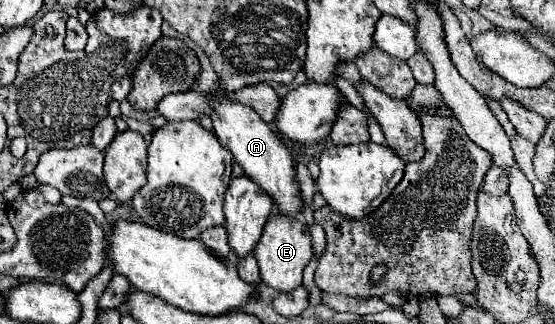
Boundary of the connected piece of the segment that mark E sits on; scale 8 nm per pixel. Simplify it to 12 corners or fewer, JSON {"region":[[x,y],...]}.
{"region":[[271,216],[253,256],[277,292],[301,286],[313,256],[307,224]]}

